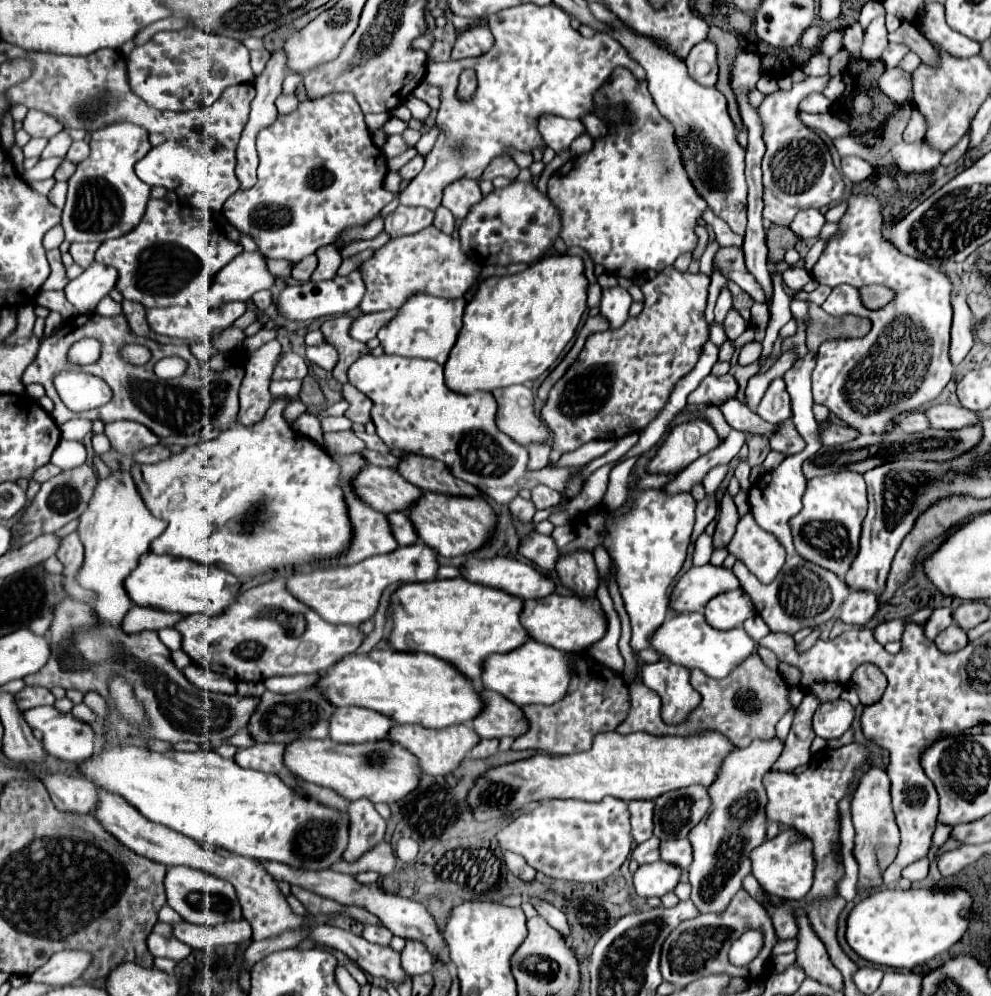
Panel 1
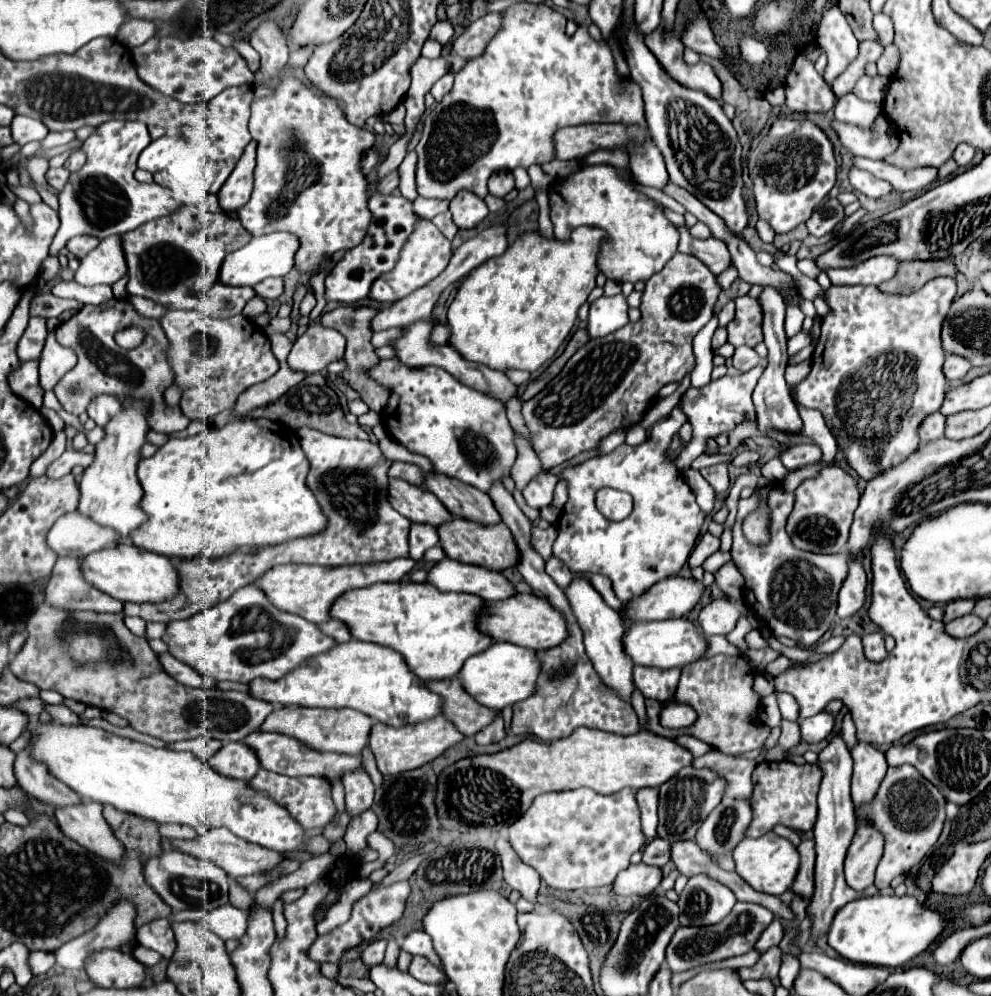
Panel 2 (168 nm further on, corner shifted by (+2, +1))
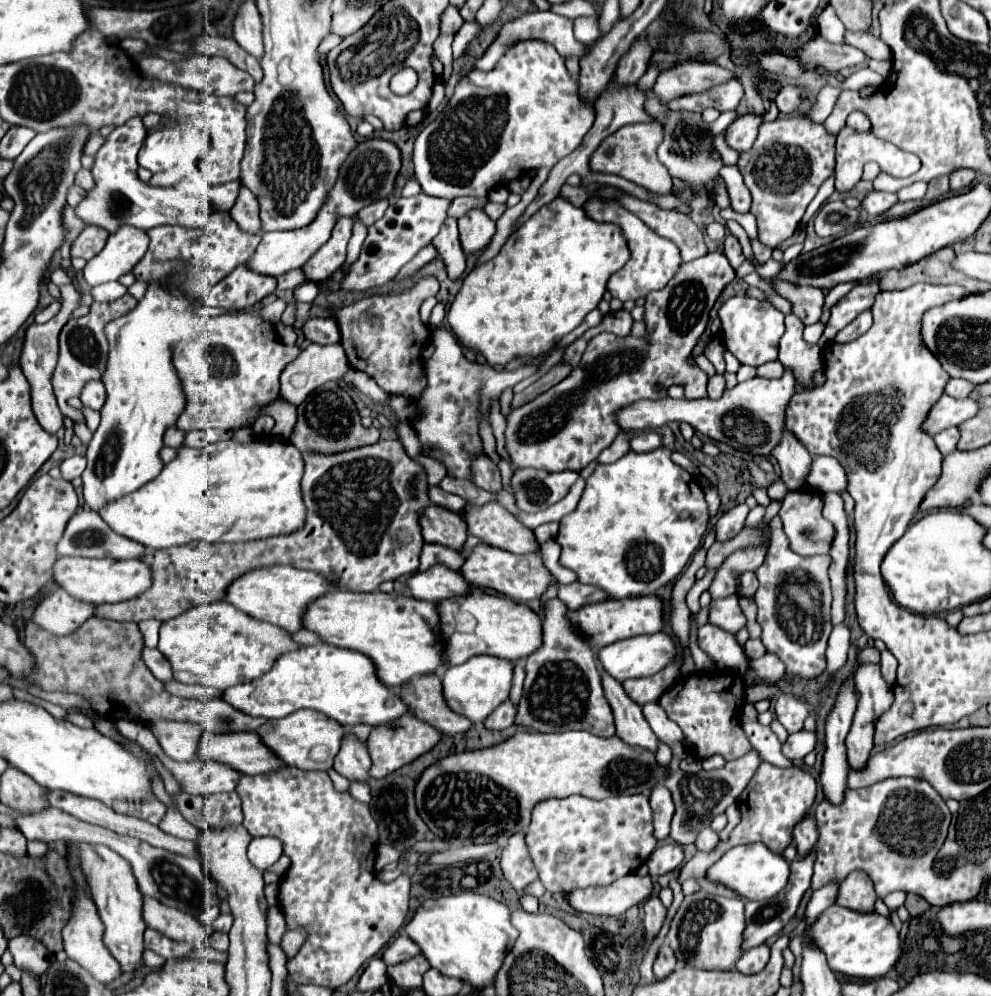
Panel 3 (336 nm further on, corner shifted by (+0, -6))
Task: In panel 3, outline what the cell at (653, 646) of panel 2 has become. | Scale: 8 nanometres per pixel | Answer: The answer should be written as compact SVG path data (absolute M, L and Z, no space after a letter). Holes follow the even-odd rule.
M653 633L653 635L637 635L631 639L615 641L603 649L597 651L597 661L605 673L615 677L617 681L635 679L635 677L649 677L661 671L665 665L673 663L677 659L677 647L675 641L665 633Z

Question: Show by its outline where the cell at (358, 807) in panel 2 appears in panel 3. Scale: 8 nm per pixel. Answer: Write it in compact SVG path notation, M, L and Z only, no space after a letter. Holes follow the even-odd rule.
M351 731L343 737L341 749L335 757L335 771L339 771L349 781L367 781L369 779L371 759L365 743L361 743Z

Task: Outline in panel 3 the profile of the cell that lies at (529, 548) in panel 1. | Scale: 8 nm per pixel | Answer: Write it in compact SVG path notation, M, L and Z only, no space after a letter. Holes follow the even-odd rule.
M569 583L569 585L559 585L559 599L569 607L569 609L579 609L589 603L599 603L605 601L609 595L595 587L595 585L583 585L583 583Z

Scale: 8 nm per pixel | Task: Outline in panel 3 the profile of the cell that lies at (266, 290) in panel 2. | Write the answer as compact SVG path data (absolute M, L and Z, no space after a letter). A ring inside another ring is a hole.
M303 269L287 271L287 275L279 275L279 277L277 277L277 289L279 289L279 291L291 291L291 289L299 287L301 283L305 283L305 279L303 279Z

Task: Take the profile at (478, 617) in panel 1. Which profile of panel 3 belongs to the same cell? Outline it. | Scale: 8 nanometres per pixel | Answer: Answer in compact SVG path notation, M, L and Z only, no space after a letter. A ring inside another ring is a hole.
M333 591L307 607L307 615L303 615L303 629L317 633L323 643L367 655L375 661L375 673L379 679L393 689L413 677L443 669L441 645L437 639L431 643L431 633L439 629L435 603L383 591Z

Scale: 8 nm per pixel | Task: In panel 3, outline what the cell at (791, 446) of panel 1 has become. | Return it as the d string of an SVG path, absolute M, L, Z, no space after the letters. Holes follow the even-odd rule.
M813 457L811 473L807 477L807 485L815 491L845 491L847 489L847 473L841 463L831 457Z

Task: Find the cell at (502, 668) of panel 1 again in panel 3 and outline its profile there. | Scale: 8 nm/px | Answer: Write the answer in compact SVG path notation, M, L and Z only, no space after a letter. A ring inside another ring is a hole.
M477 655L471 657L463 665L449 667L443 673L443 697L451 711L467 717L471 723L483 723L487 715L499 707L509 697L513 679L513 665L507 659L491 657L491 655Z

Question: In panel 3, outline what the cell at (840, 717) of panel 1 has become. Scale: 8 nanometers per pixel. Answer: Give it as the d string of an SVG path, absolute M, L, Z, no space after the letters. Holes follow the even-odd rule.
M797 731L793 735L787 737L787 741L783 743L783 755L787 759L803 759L807 753L811 753L815 749L815 733L809 731Z

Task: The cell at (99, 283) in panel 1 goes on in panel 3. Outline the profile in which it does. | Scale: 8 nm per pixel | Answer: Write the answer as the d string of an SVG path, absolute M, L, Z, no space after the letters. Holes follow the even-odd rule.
M119 227L115 235L109 235L103 251L87 261L83 269L85 281L93 287L107 281L117 281L135 267L147 247L149 239L145 231L139 231L137 227Z

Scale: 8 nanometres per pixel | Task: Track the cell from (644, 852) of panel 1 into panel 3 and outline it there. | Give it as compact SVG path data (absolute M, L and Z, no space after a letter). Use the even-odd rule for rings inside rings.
M665 843L661 847L657 847L651 857L647 859L647 867L649 867L649 875L653 879L675 871L685 859L685 851L681 845L677 843Z

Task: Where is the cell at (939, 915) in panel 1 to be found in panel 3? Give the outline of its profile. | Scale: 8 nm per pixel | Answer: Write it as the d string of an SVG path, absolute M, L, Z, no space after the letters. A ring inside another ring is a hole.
M831 905L819 915L819 921L807 927L807 937L827 957L833 973L853 979L879 979L887 975L901 957L901 939L893 923L879 913L857 913Z

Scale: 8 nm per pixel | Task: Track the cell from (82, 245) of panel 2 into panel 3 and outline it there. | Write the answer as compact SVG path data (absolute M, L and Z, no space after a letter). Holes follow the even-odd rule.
M85 227L71 245L71 257L93 259L105 247L107 237L109 233L103 231L101 227Z

